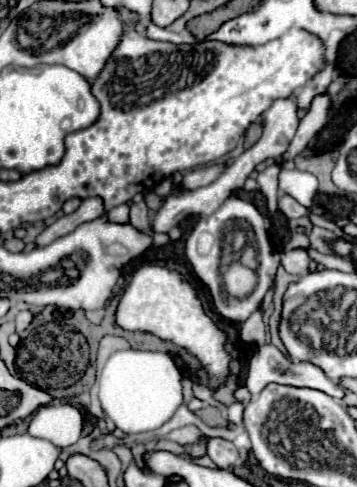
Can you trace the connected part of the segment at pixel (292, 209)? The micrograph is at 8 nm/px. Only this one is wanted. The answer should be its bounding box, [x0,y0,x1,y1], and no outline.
[278,194,308,218]

